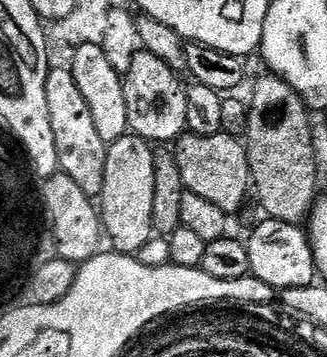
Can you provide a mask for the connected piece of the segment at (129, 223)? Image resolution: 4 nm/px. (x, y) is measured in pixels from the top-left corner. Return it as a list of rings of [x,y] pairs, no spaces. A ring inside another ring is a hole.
[[[125,135],[108,145],[106,171],[102,191],[98,198],[98,212],[105,234],[112,236],[111,248],[125,255],[139,254],[139,249],[152,237],[152,212],[156,209],[156,161],[152,158],[153,146],[141,137]]]

